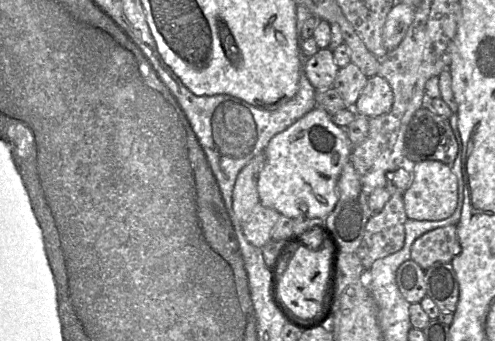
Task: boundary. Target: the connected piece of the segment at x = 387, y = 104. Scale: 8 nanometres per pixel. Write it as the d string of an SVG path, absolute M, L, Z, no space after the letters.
M377 74L368 78L353 109L359 115L372 118L388 113L393 101L391 86L387 80Z

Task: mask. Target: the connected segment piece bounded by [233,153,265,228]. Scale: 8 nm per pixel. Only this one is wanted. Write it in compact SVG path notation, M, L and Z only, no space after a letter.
M264 153L255 156L239 173L233 191L233 220L234 228L235 222L243 224L250 217L253 209L260 203L257 183L260 172L265 164Z

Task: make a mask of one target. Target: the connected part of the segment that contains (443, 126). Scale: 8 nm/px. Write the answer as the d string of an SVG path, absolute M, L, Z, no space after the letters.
M427 104L413 115L404 139L404 156L412 163L436 160L451 166L457 156L458 145L449 120L436 114Z

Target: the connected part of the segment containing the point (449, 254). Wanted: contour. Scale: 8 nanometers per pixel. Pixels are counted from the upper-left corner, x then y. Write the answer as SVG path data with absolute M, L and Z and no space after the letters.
M455 225L430 230L418 237L411 246L411 259L423 270L435 262L450 262L458 254L458 237Z

